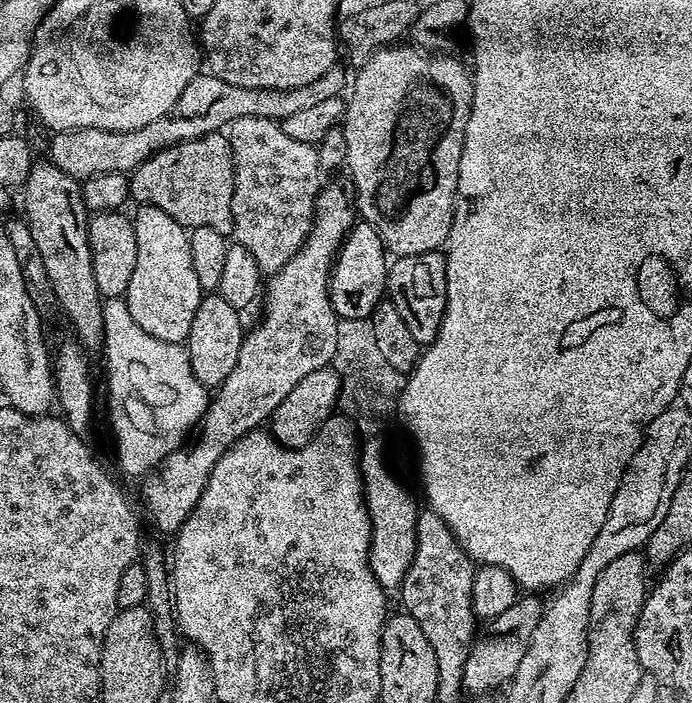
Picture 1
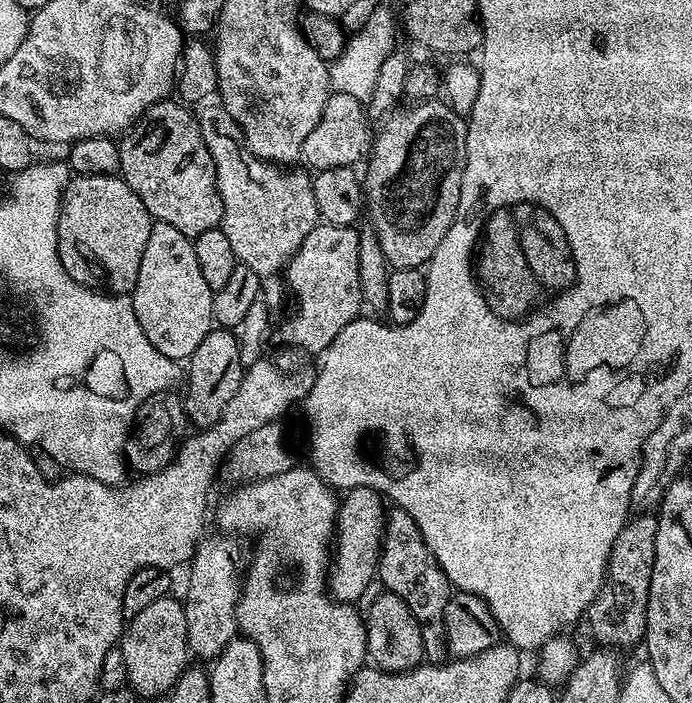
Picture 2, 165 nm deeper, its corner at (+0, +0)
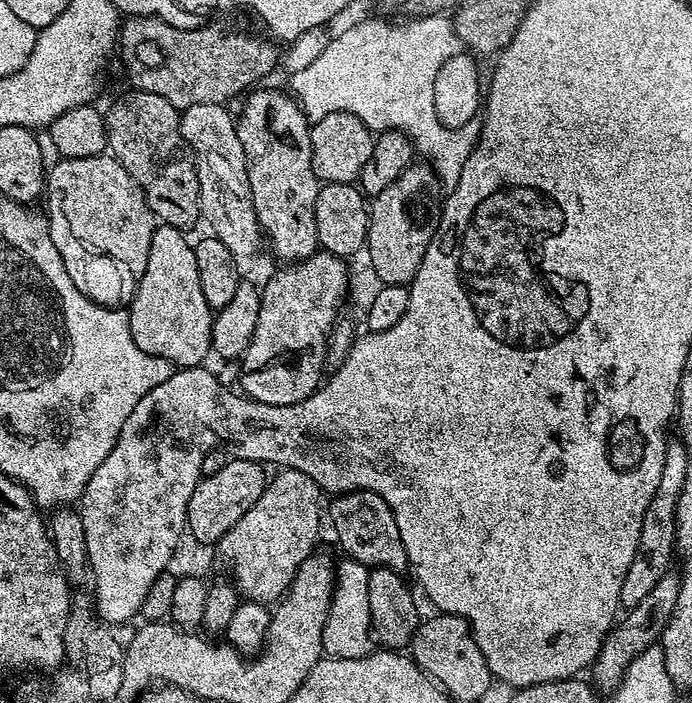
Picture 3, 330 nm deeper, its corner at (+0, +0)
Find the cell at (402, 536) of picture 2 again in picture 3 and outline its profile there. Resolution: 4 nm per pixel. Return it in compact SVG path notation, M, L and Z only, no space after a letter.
M346 492L335 497L332 505L327 505L326 516L332 519L332 528L336 531L336 540L340 543L343 555L349 560L356 560L368 569L393 568L403 573L409 567L406 558L406 546L402 546L402 538L398 530L398 522L394 522L394 514L390 506L378 494L373 492Z

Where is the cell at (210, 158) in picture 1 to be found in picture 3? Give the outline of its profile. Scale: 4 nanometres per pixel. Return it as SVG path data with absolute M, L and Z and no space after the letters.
M128 90L125 96L118 97L109 108L106 108L104 121L108 131L108 152L132 175L134 182L138 182L157 221L181 230L188 230L195 220L199 221L201 215L196 159L192 156L192 149L182 138L180 112L174 105L158 94Z

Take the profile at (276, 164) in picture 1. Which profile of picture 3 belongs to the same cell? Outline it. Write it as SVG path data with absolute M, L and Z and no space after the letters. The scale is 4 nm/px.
M199 104L180 112L182 138L192 149L198 170L200 215L208 223L211 235L219 238L233 256L252 256L262 245L260 223L252 205L248 170L244 166L244 151L238 138L236 120L222 104Z

